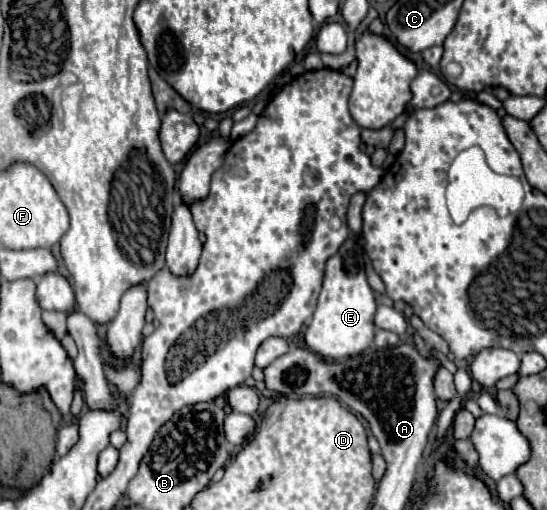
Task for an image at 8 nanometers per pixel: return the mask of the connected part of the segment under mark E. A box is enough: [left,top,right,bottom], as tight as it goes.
[305,236,377,358]

